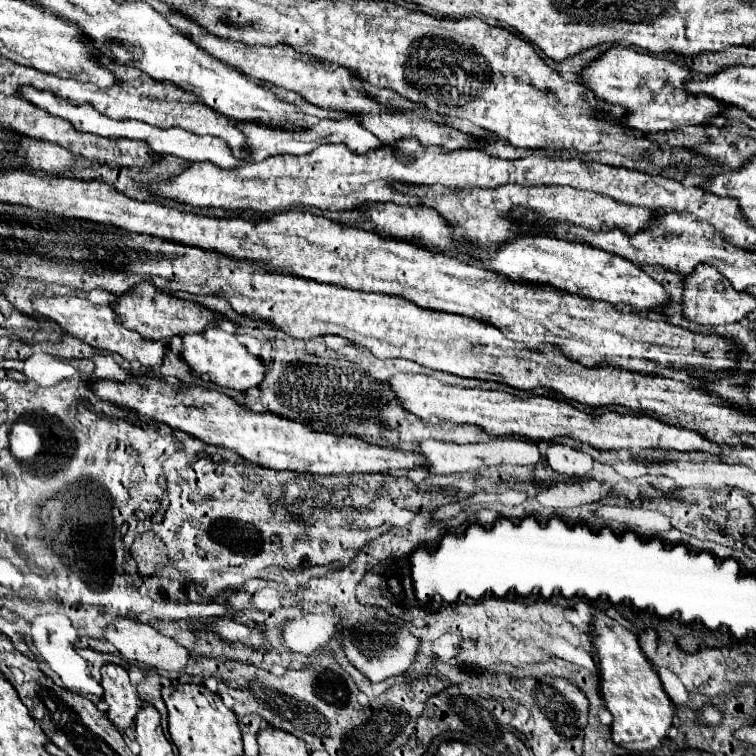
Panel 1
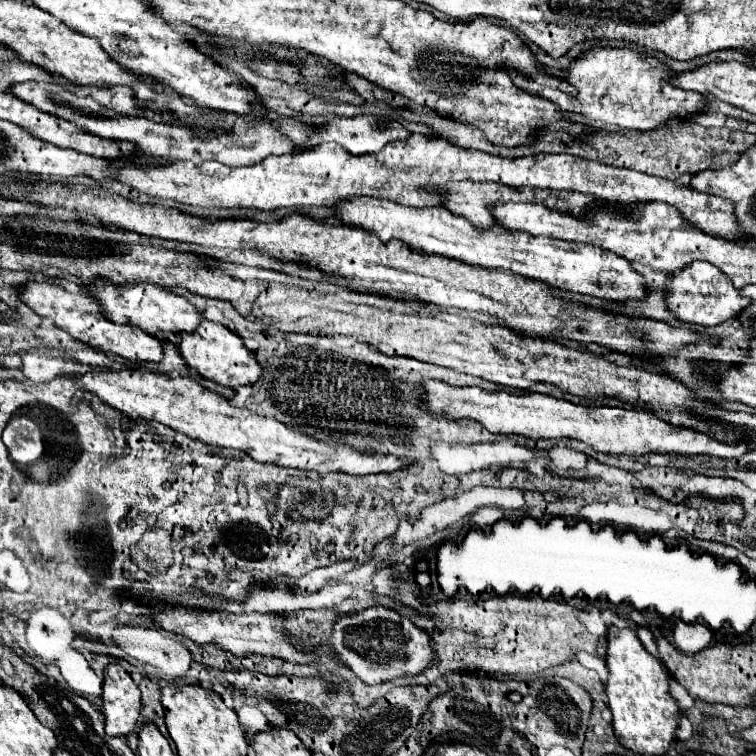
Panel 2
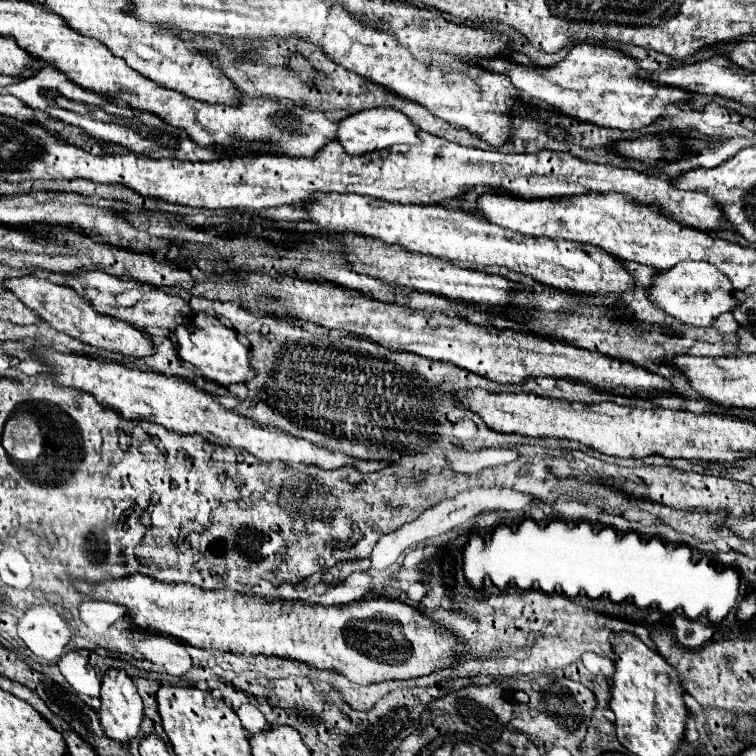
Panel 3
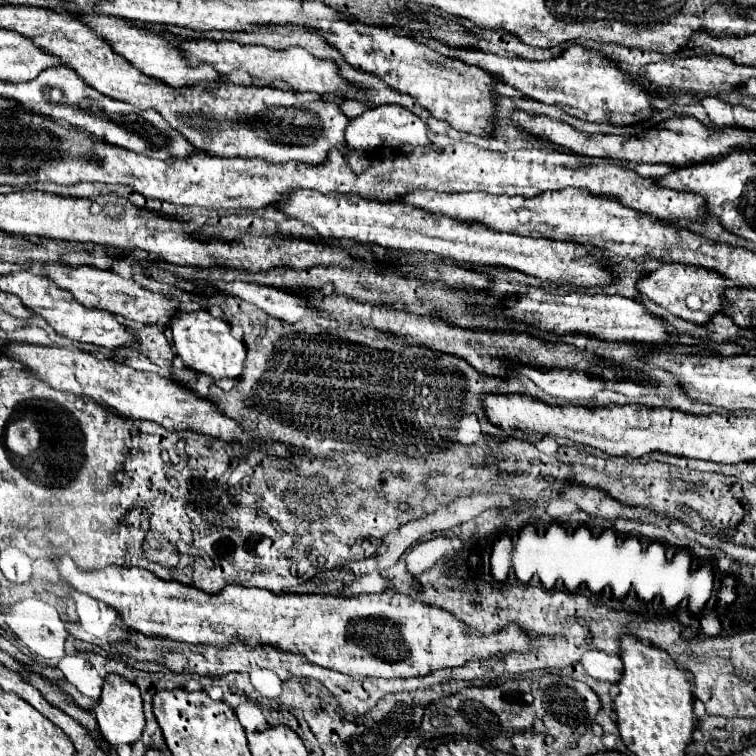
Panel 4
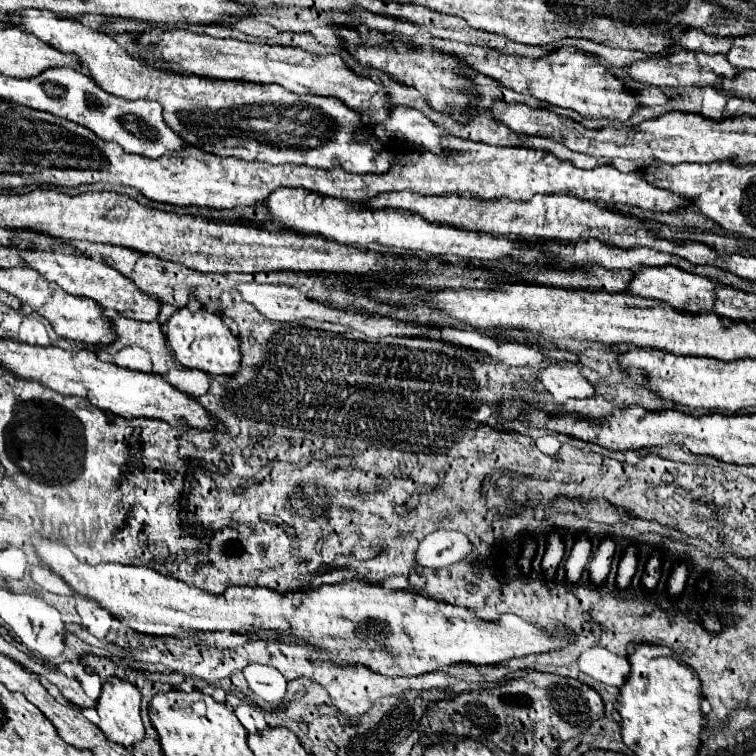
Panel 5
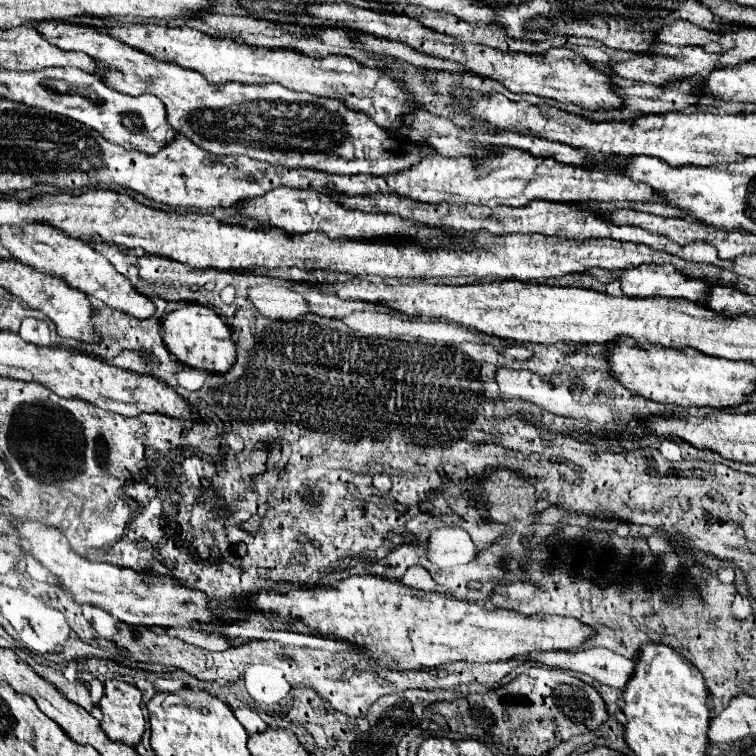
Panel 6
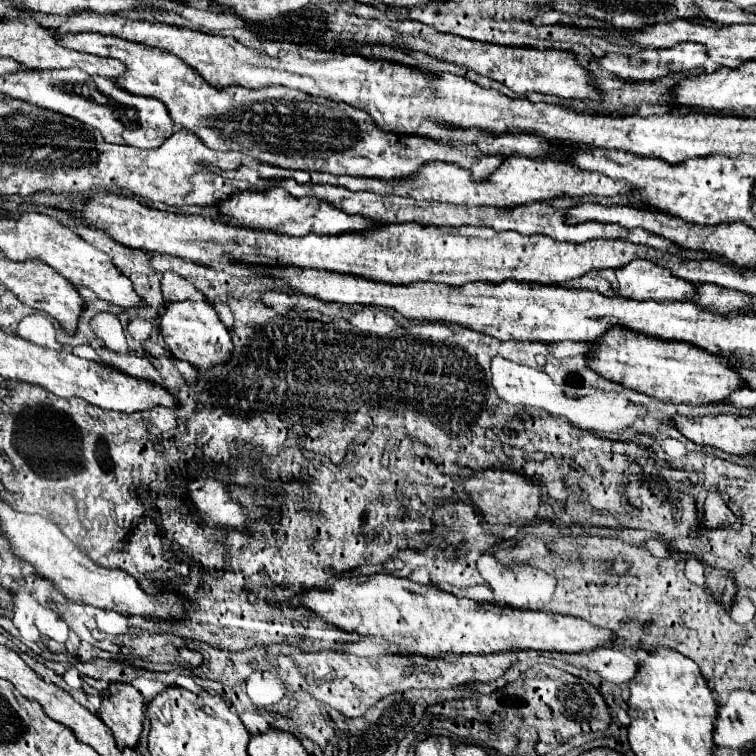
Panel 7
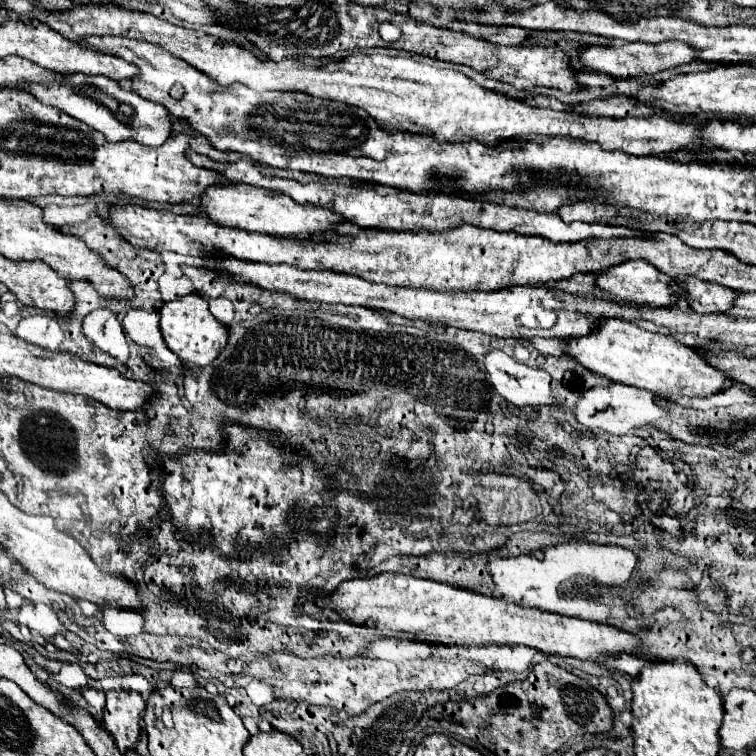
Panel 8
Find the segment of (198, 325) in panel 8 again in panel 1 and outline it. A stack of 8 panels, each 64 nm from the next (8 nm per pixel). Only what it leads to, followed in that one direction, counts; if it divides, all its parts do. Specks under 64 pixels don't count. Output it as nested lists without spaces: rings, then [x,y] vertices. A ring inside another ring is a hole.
[[[210,326],[200,334],[182,336],[182,358],[196,374],[206,374],[214,384],[222,388],[234,388],[244,392],[246,388],[258,386],[264,378],[262,362],[238,342],[236,334],[226,334],[218,326]]]

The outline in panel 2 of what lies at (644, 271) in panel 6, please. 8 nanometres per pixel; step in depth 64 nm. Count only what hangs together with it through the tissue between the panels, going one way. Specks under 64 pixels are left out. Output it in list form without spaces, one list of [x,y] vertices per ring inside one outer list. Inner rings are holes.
[[[692,262],[680,272],[674,272],[666,280],[666,290],[664,290],[664,300],[668,310],[680,320],[680,322],[692,322],[700,326],[716,326],[722,324],[724,320],[738,316],[742,308],[750,304],[750,298],[744,298],[738,294],[734,284],[728,280],[728,276],[712,266],[710,262]]]

